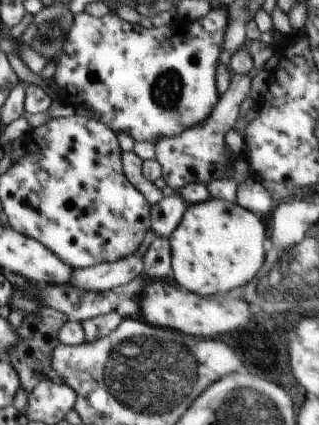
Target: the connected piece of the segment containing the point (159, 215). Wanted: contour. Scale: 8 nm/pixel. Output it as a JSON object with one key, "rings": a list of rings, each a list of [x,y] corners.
{"rings":[[[175,192],[173,196],[163,197],[154,204],[152,211],[152,233],[156,238],[167,240],[180,223],[188,203]]]}

